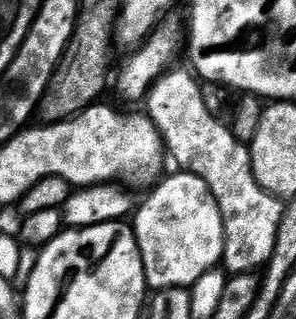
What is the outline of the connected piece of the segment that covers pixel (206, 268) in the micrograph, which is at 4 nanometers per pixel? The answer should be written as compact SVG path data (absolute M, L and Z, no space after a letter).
M178 170L175 173L175 176L167 175L157 185L159 188L143 202L138 217L132 220L134 237L138 239L138 249L144 262L146 282L154 290L163 288L188 290L197 280L204 278L204 274L215 271L222 264L224 222L220 218L220 206L216 206L216 198L212 198L212 190L208 190L206 183L191 172Z

